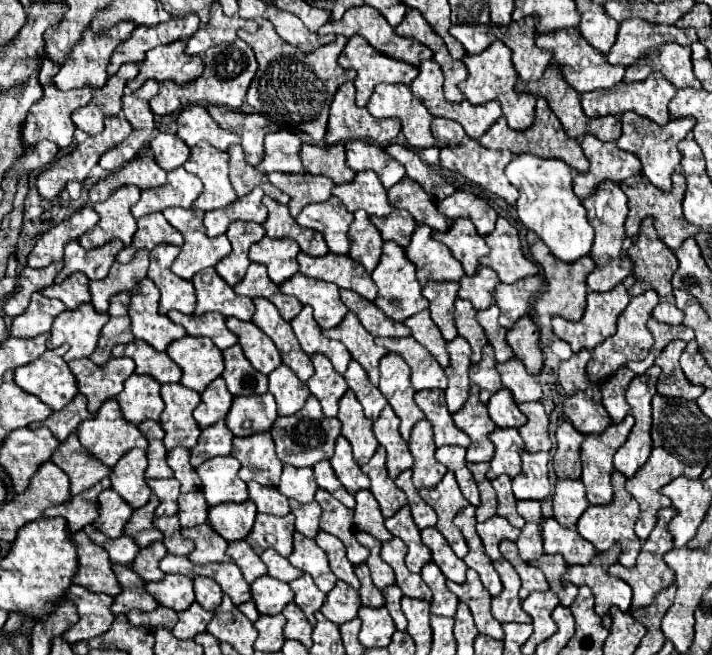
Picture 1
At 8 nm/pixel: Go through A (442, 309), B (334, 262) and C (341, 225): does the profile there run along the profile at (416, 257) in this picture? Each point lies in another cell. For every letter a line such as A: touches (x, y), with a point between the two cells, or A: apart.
A: touches (440, 281)
B: apart
C: apart

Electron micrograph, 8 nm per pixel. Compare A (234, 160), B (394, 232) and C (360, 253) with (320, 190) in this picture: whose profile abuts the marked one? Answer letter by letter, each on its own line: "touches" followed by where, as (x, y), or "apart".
A: touches (278, 188)
B: apart
C: apart

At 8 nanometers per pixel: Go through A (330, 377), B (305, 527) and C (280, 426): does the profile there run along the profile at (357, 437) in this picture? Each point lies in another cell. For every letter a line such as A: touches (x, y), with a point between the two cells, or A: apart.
A: touches (339, 400)
B: apart
C: touches (340, 424)

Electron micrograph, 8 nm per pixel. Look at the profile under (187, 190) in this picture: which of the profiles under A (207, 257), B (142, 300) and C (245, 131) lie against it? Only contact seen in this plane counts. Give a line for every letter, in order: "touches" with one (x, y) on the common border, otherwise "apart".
A: touches (177, 206)
B: apart
C: apart

